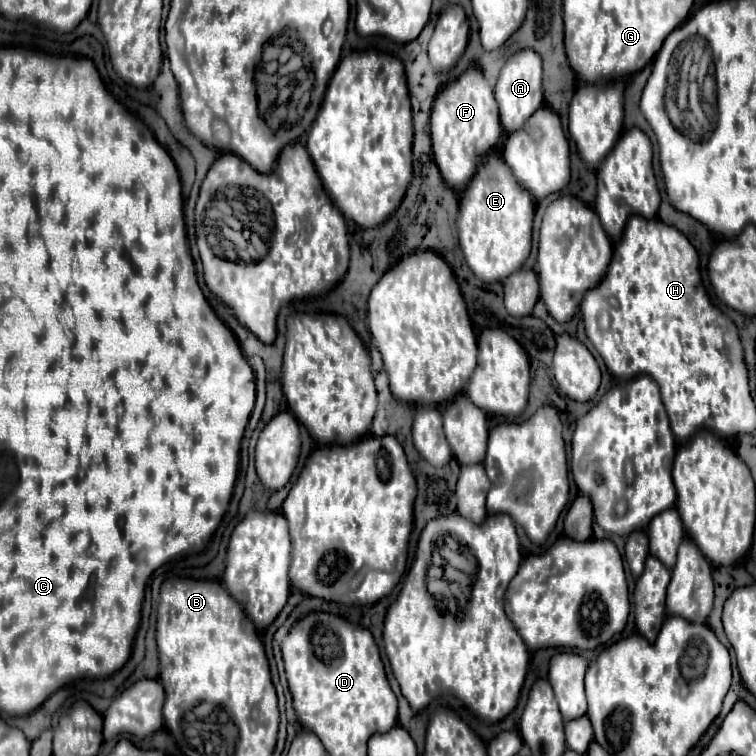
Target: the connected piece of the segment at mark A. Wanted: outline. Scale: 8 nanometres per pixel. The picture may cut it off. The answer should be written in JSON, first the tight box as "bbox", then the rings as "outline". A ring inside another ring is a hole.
{"bbox":[494,49,544,133],"outline":[[[524,49],[524,51],[514,53],[500,71],[498,83],[494,87],[494,97],[498,101],[500,123],[506,129],[506,133],[514,133],[514,131],[520,131],[522,127],[526,127],[530,115],[534,115],[534,111],[538,111],[538,107],[544,105],[542,59],[540,59],[540,55],[534,53],[532,49]]]}

